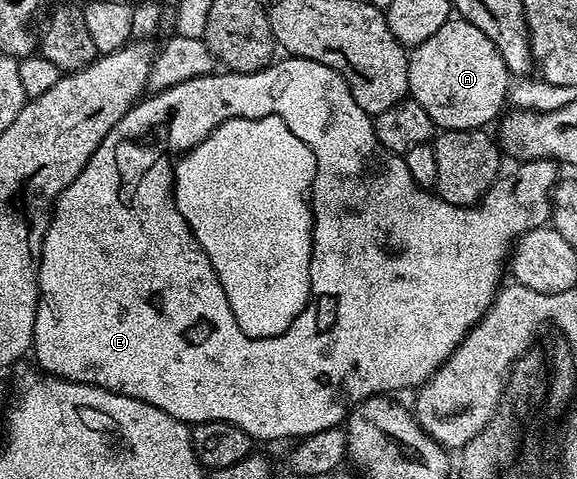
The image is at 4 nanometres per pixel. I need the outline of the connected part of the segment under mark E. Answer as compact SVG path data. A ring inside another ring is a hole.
M283 57L278 61L272 62L271 66L258 71L257 73L237 73L236 71L227 71L226 73L212 73L209 75L198 75L196 79L183 81L181 85L173 85L164 91L154 92L151 99L144 98L142 101L135 104L134 107L125 113L125 117L121 117L121 121L117 121L117 125L113 125L113 129L105 137L105 141L101 141L101 145L93 153L93 157L85 165L85 169L81 169L81 173L71 184L66 187L59 198L55 200L54 208L49 216L47 224L47 232L43 238L43 255L39 258L39 308L37 309L37 317L35 318L35 341L33 344L33 356L40 368L46 374L55 376L56 379L62 379L68 383L89 383L93 387L104 387L106 391L116 391L119 395L128 395L134 399L140 399L142 403L153 405L157 409L161 409L165 413L172 415L174 419L180 419L183 423L194 425L204 423L212 419L213 421L225 421L237 425L241 429L245 429L245 433L251 435L252 440L259 439L293 439L292 441L300 441L306 437L319 434L323 430L338 428L340 424L346 420L351 408L359 403L364 403L365 400L372 397L383 397L387 391L403 391L406 387L419 389L432 374L447 358L453 354L458 345L471 331L471 328L478 324L479 320L490 308L491 302L495 299L501 288L501 284L505 279L505 268L509 263L509 256L520 235L529 233L533 229L544 226L552 218L552 192L557 183L561 179L560 164L554 159L529 159L518 164L519 168L512 173L511 176L500 177L495 180L495 184L487 190L485 197L476 206L473 207L458 207L457 205L449 205L443 199L439 198L438 194L432 193L430 190L424 189L418 183L413 181L413 177L409 173L409 169L405 165L402 155L392 155L384 151L383 147L377 141L377 133L372 116L367 115L361 105L357 105L357 101L353 101L353 93L349 93L349 85L338 75L333 69L329 69L325 65L321 65L317 61L309 61L308 59L297 59L294 57ZM266 115L276 115L281 117L281 121L285 121L285 125L289 125L289 129L293 129L293 133L297 133L297 137L301 137L301 141L305 141L305 145L309 145L309 149L313 149L315 154L315 182L313 184L313 242L309 247L309 278L311 281L312 296L305 310L299 314L293 321L293 325L289 325L289 329L285 333L281 333L272 339L251 339L245 333L241 333L241 329L237 325L237 321L233 317L233 309L229 309L229 301L225 297L225 289L221 289L221 281L217 277L217 273L213 269L213 265L209 261L209 257L201 249L201 245L195 239L195 234L191 232L189 224L183 220L178 209L173 206L173 158L182 156L184 153L194 149L199 142L205 137L209 137L213 133L215 127L220 127L223 124L225 117L232 119L260 119Z

